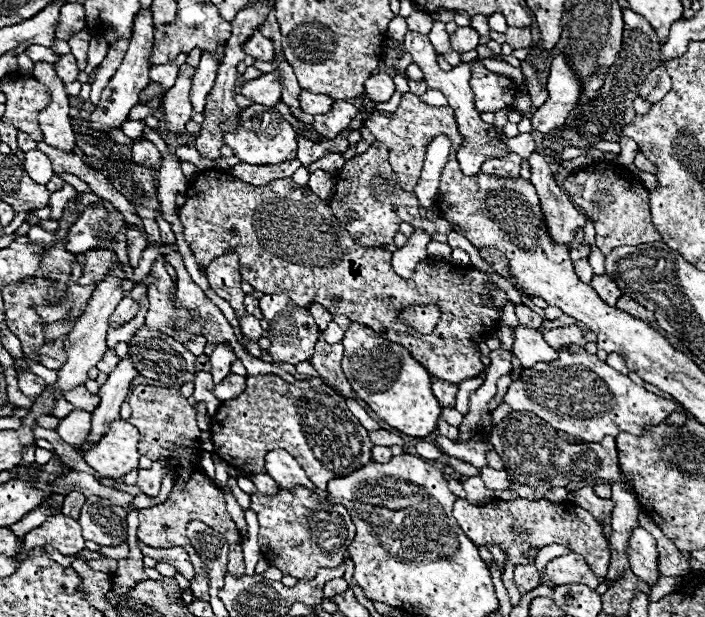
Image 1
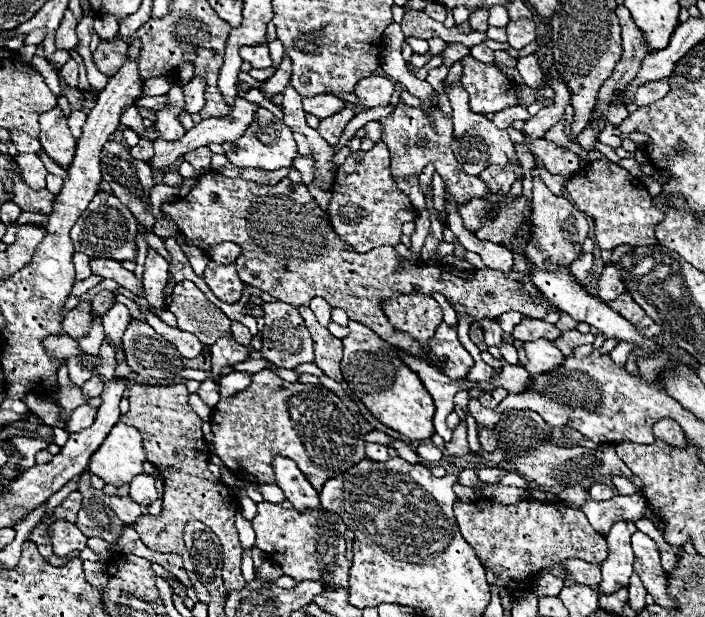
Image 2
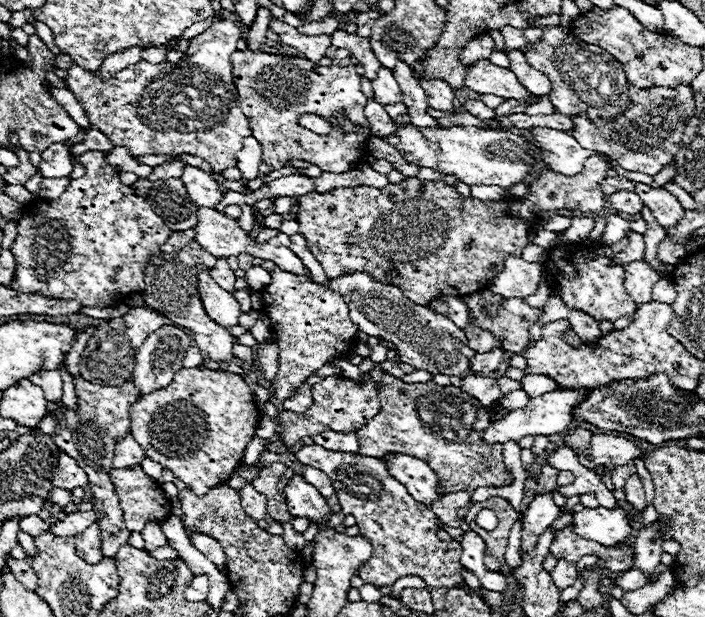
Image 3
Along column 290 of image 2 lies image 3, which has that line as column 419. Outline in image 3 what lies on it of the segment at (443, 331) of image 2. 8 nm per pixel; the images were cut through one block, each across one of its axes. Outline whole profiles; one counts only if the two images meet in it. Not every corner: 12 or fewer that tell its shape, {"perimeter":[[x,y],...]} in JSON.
{"perimeter":[[610,164],[542,170],[522,200],[408,178],[308,192],[328,278],[414,304],[486,288],[538,210],[598,214]]}

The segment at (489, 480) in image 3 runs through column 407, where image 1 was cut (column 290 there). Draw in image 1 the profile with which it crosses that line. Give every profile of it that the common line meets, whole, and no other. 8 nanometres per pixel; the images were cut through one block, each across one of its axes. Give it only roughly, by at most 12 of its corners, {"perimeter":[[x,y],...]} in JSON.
{"perimeter":[[248,376],[212,418],[244,476],[290,452],[320,490],[372,462],[368,430],[318,376]]}

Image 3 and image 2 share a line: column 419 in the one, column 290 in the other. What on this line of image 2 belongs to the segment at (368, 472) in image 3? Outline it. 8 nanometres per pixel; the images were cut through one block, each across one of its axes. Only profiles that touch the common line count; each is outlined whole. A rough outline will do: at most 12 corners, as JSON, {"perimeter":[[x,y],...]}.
{"perimeter":[[258,502],[256,546],[296,582],[348,586],[342,516]]}

